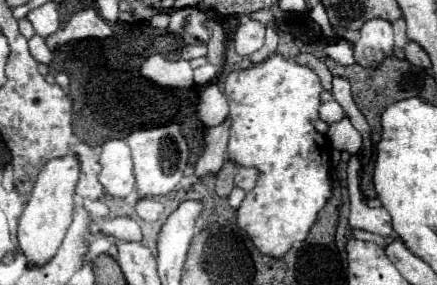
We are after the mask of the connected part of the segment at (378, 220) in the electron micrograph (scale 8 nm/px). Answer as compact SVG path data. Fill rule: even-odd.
M351 156L347 162L347 185L350 198L349 225L353 229L363 229L369 233L389 237L389 235L393 235L391 217L389 217L387 209L383 209L383 207L375 207L375 209L367 207L360 189L360 170L359 157Z

